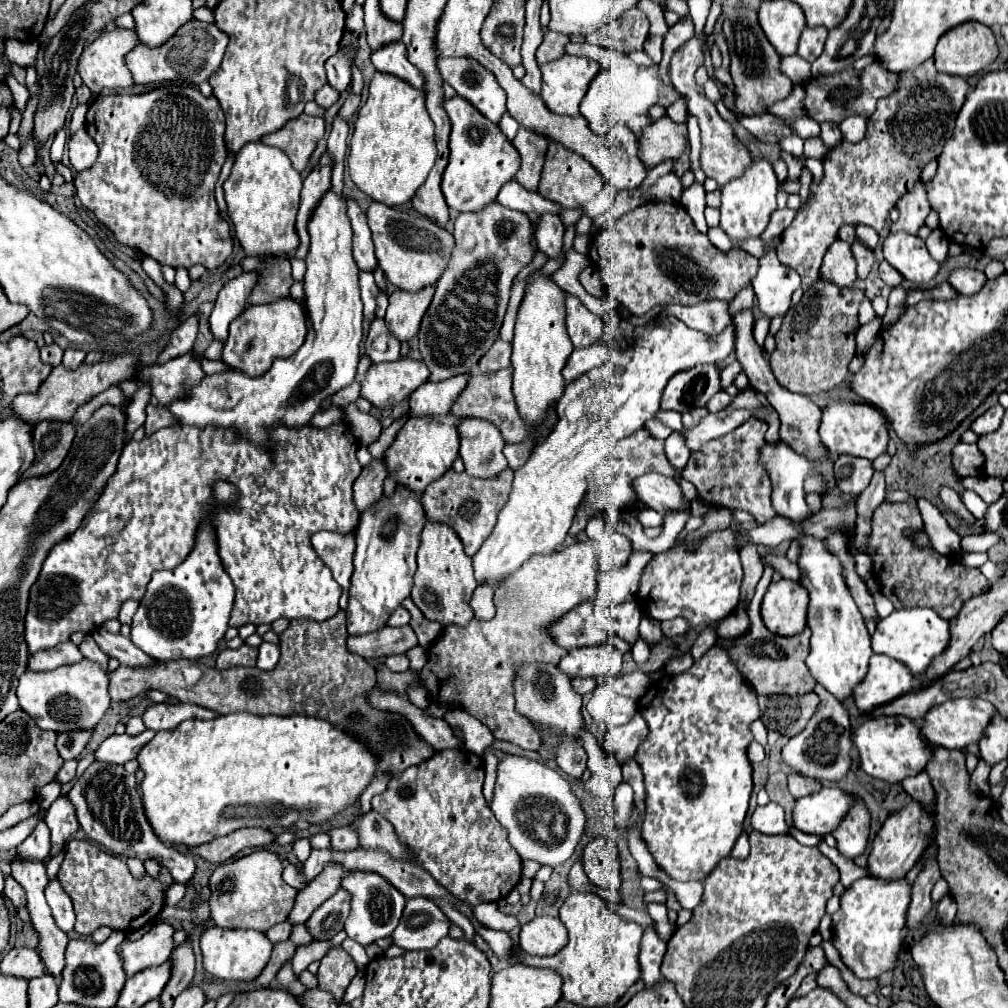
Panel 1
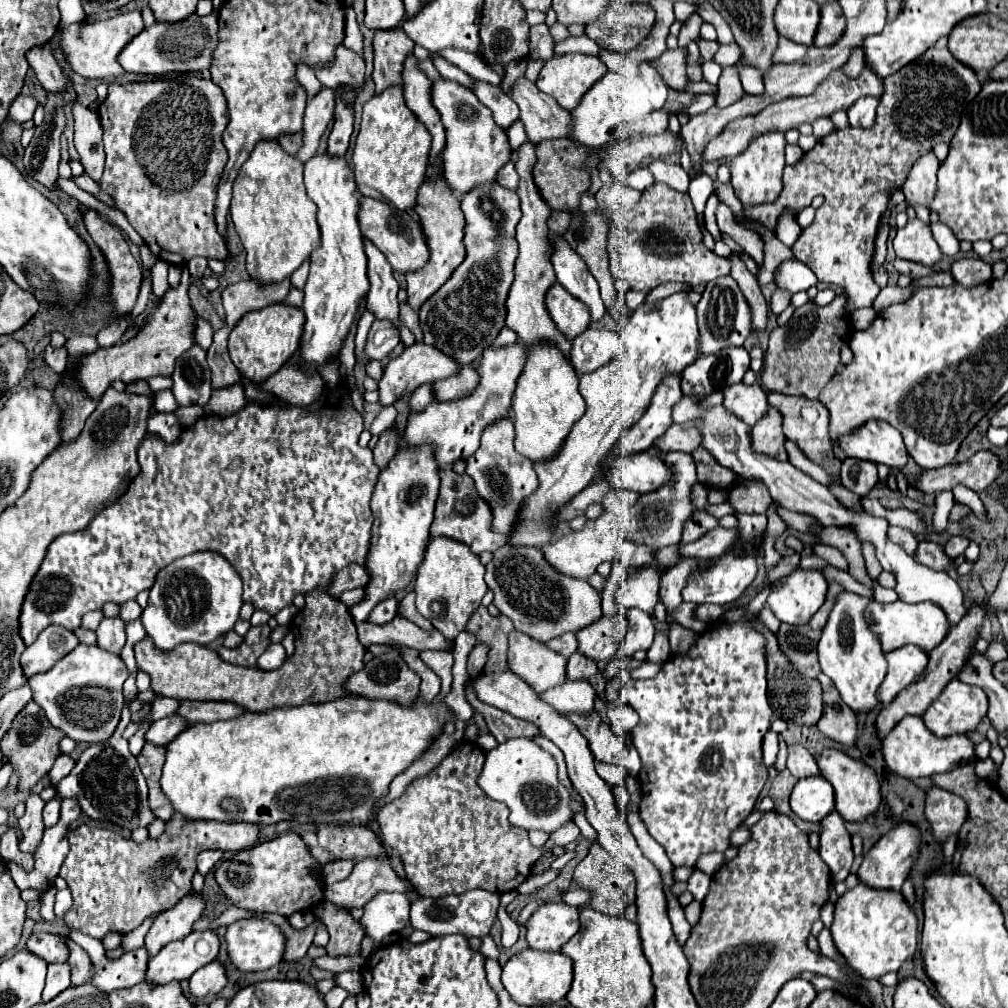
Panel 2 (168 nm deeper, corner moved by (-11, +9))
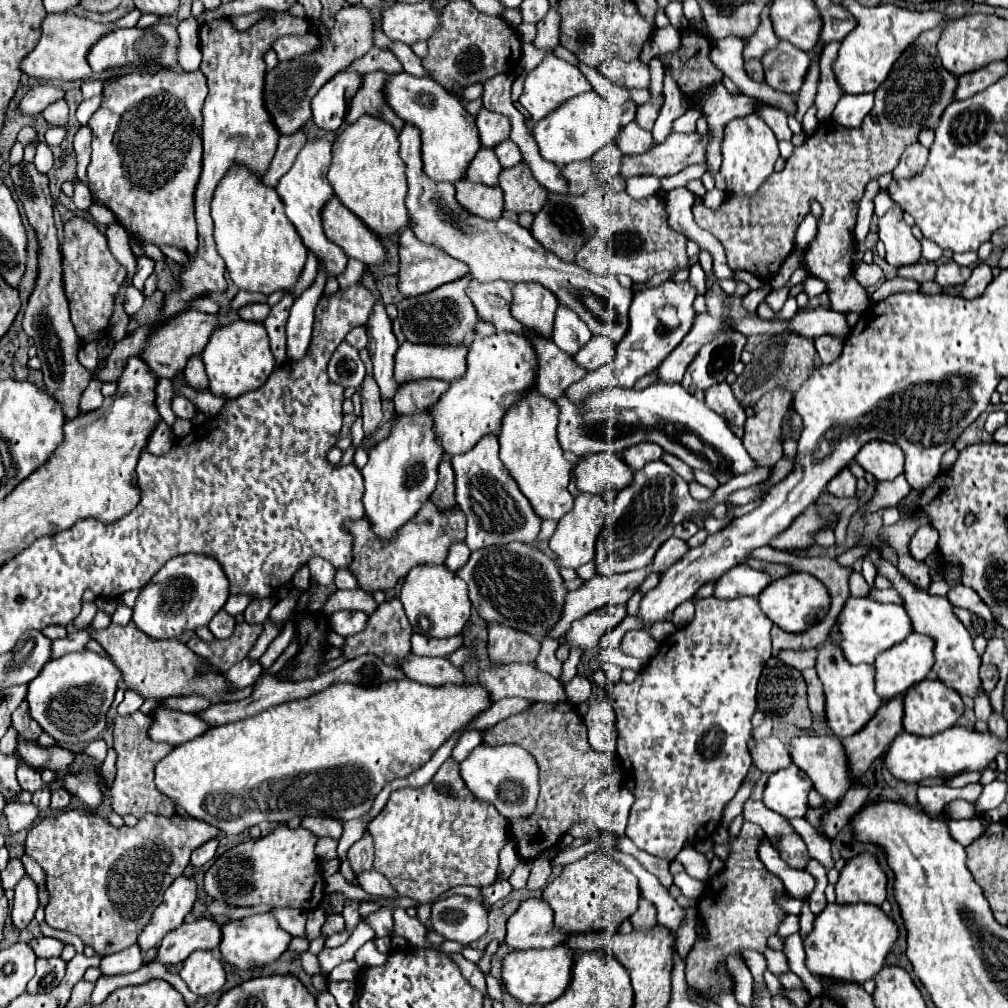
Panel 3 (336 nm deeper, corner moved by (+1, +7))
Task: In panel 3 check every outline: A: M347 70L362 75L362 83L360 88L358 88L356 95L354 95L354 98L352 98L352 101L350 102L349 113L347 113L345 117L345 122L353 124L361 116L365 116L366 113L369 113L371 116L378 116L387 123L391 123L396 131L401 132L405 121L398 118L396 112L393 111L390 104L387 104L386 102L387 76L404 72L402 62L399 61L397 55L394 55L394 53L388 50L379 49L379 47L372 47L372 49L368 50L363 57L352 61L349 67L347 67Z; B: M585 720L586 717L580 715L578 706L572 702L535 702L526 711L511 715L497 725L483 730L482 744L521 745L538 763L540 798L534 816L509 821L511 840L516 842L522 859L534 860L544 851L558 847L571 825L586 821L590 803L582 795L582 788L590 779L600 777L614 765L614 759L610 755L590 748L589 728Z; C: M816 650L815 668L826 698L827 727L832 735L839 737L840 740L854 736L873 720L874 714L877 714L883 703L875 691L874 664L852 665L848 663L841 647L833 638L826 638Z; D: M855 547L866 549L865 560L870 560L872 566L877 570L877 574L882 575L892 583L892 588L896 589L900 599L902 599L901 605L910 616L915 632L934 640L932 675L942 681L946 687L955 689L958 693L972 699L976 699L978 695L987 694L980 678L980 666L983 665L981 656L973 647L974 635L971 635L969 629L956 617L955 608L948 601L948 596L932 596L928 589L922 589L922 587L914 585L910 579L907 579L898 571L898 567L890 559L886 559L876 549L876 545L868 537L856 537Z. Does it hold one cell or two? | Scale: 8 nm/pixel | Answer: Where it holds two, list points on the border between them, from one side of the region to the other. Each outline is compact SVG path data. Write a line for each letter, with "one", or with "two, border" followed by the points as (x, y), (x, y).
A: two, border (389, 74), (381, 69), (362, 75)
B: one
C: one
D: one

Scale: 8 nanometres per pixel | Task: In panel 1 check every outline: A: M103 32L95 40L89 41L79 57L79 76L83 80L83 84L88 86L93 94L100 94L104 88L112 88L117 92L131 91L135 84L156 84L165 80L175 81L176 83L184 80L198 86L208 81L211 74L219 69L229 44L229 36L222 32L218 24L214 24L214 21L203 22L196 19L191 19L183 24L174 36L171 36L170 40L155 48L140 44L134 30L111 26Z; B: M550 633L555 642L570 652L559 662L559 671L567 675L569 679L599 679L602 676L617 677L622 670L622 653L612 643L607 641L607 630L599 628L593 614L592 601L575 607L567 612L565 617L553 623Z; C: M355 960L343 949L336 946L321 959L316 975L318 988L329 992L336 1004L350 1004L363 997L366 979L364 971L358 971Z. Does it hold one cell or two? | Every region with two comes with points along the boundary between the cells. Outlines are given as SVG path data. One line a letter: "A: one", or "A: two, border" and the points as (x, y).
A: two, border (139, 44), (125, 57), (126, 66), (136, 83)
B: two, border (607, 642), (588, 645), (569, 650)
C: two, border (358, 971), (344, 991), (342, 996), (344, 1002)

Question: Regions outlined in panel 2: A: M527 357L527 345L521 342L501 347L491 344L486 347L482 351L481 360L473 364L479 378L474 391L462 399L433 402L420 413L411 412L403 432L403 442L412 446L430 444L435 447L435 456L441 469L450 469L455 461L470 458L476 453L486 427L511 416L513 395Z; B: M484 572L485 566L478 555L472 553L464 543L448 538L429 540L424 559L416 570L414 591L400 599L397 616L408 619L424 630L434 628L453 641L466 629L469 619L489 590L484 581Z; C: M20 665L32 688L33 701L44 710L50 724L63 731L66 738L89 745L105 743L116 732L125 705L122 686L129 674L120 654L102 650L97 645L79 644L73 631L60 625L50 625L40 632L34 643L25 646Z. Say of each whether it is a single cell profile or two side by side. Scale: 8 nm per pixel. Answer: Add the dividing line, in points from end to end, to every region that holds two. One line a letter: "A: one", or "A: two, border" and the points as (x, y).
A: one
B: two, border (413, 591), (415, 608), (433, 627)
C: two, border (78, 643), (49, 669), (44, 672), (37, 672), (28, 680)

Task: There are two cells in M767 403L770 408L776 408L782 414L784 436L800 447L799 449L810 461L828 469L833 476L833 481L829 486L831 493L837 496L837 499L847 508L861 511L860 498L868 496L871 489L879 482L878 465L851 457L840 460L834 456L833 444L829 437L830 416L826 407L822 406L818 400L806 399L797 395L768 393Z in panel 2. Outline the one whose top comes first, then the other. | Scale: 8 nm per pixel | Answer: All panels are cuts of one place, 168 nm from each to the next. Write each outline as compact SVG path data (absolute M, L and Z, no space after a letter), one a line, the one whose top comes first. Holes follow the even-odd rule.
M768 393L767 403L770 408L776 408L780 411L783 418L783 433L790 441L793 441L799 449L802 450L804 455L821 465L822 468L828 469L829 473L833 476L833 481L829 486L831 493L837 496L837 499L844 504L847 508L854 511L861 511L860 498L854 492L846 490L842 486L840 479L840 466L841 460L834 456L833 444L830 442L829 437L829 424L830 416L826 407L822 406L818 400L806 399L797 395L783 395L778 393Z
M845 457L841 460L840 479L842 486L858 495L868 496L871 489L879 482L877 464L861 459Z

